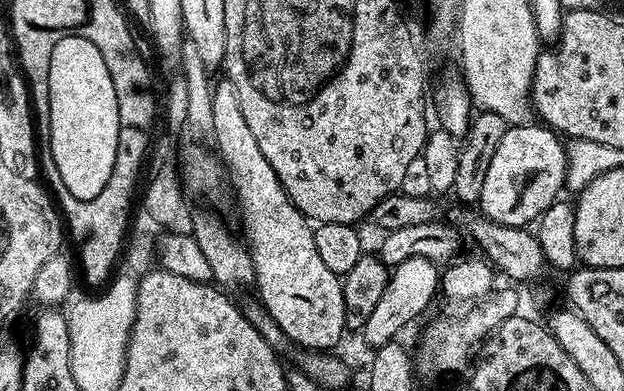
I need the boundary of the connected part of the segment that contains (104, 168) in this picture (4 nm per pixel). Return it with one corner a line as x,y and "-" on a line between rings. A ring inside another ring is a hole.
63,37
58,39
54,47
54,55
50,55
50,71
48,72
48,115
46,118
48,124
48,145
52,158
54,159
54,168
56,168
56,177
61,181
63,192
67,193
73,201
85,201
94,199
106,187
106,182
110,180
110,171
114,171
114,159
118,155
118,135
120,134
120,116
118,115
118,99
114,95
114,83
110,83
110,71
106,71
106,59
102,59
102,51
90,43
90,39
81,37

